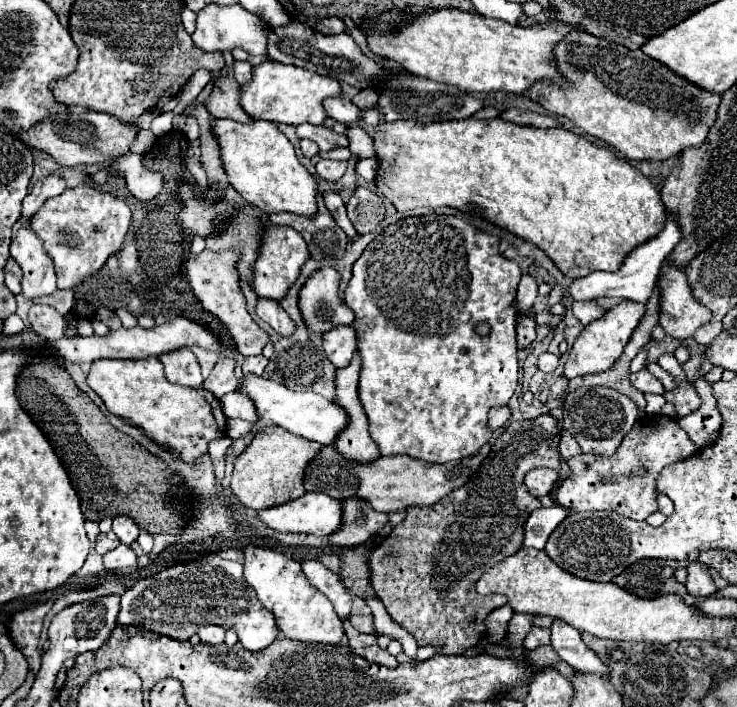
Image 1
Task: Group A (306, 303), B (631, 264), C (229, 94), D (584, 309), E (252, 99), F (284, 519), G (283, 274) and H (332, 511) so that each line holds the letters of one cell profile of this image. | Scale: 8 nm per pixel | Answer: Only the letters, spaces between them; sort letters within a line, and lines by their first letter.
A
B
C
D
E
F H
G

